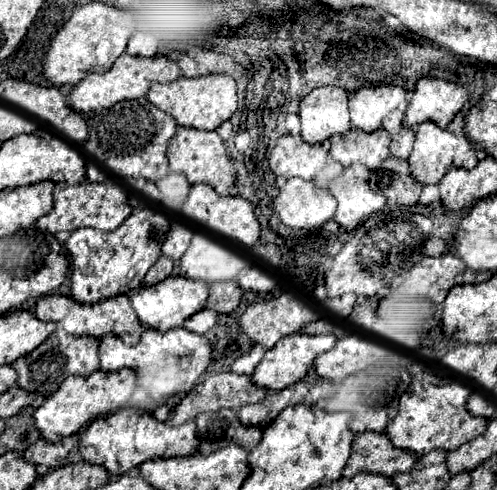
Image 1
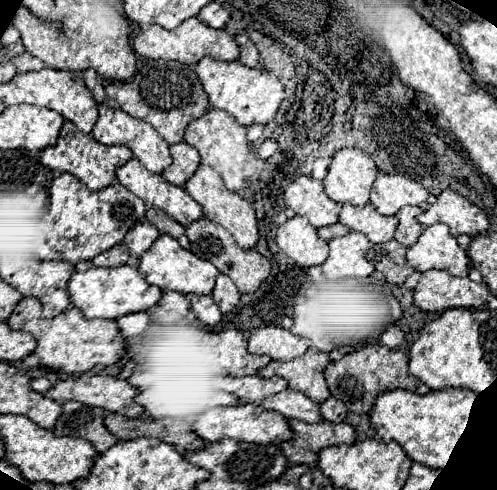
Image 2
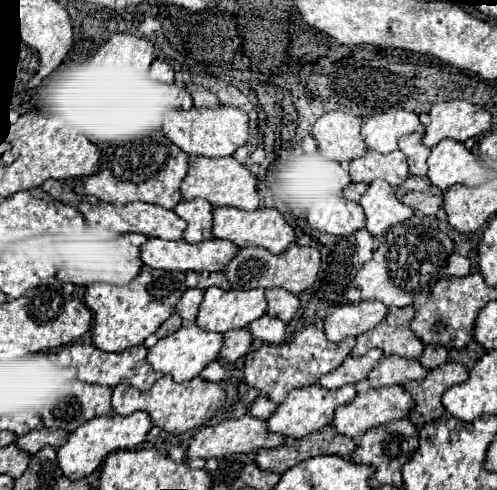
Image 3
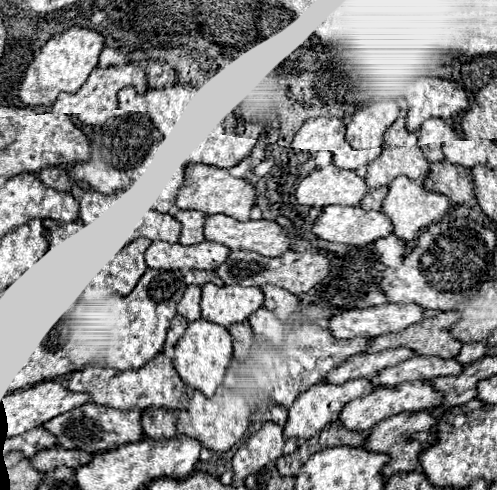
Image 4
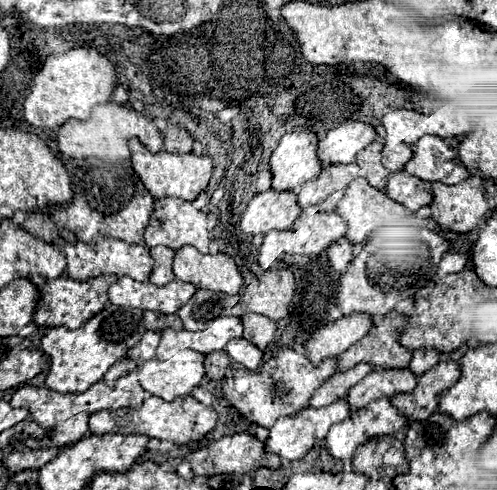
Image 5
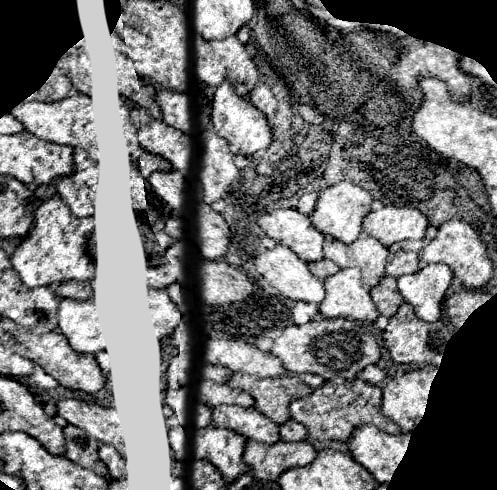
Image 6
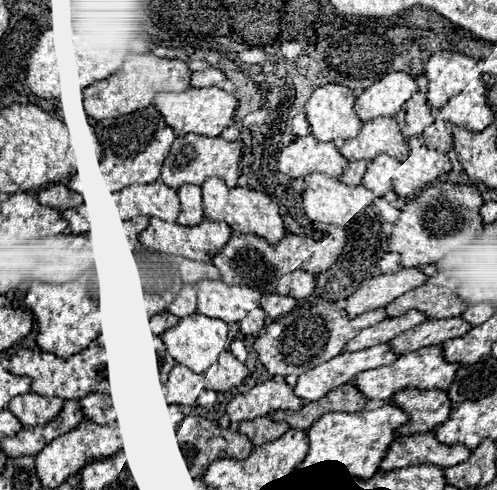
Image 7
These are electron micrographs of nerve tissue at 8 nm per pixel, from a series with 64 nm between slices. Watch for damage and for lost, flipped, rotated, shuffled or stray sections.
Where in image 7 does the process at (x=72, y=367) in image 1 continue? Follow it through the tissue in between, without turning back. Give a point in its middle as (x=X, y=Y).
(x=34, y=409)

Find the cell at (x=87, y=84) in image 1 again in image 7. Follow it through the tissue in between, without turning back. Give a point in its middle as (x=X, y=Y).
(x=134, y=88)

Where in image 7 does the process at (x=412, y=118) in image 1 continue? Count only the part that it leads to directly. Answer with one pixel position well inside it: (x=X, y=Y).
(x=449, y=73)

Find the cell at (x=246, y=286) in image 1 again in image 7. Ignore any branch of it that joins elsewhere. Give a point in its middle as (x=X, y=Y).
(x=276, y=306)

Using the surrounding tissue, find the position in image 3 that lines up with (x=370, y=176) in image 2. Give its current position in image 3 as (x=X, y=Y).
(x=353, y=126)

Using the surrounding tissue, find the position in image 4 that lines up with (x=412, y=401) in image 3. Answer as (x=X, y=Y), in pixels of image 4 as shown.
(x=433, y=392)

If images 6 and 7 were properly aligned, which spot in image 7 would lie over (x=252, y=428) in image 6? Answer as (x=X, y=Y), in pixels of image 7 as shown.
(x=433, y=334)

